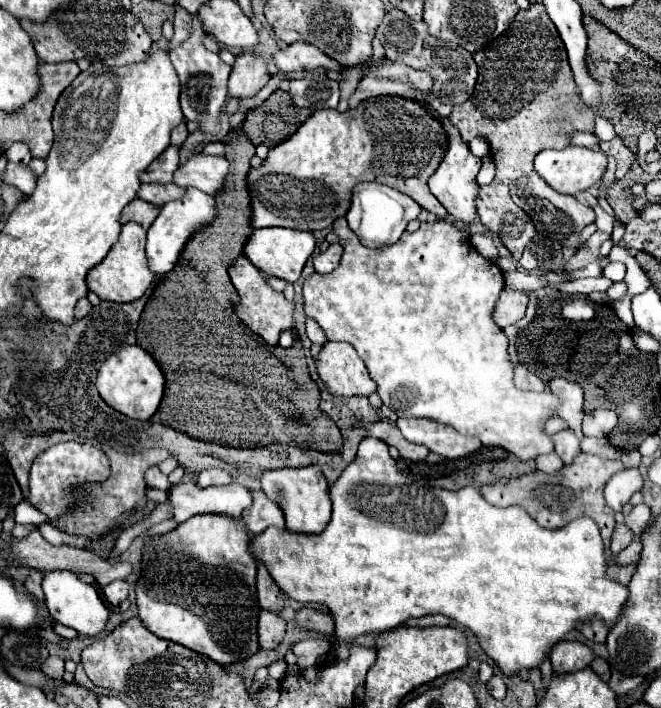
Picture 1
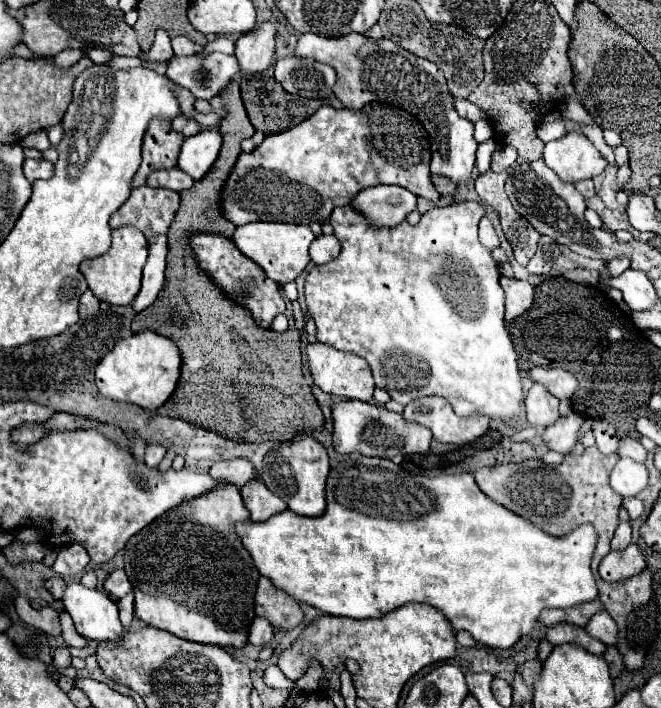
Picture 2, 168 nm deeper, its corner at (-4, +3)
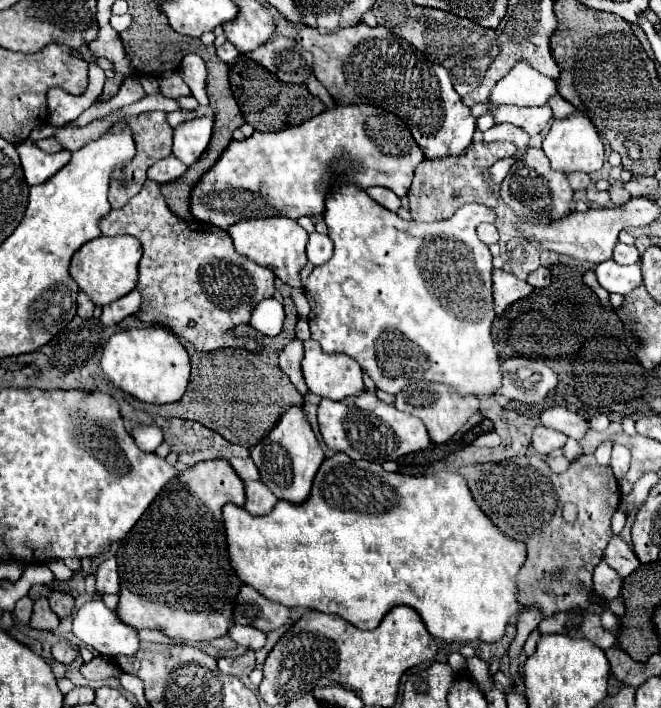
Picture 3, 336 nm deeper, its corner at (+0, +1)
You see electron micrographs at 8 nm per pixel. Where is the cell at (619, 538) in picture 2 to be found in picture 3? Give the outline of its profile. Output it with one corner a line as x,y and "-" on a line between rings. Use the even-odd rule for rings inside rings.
614,536
608,542
608,546
604,550
604,562
608,566
612,566
620,578
630,576
640,566
640,560
636,558
634,550
620,536

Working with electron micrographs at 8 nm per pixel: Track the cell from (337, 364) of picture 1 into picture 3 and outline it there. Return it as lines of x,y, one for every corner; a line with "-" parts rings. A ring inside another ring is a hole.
316,340
304,342
302,372
312,394
344,400
364,390
362,368
346,354
328,354

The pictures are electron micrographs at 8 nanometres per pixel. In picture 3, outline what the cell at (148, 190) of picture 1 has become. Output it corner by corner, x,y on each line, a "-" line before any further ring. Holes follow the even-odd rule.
170,154
168,158
156,162
148,170
148,178
156,180
158,184
164,184
164,182
172,182
172,180
180,178
180,174
184,174
184,172
186,172
186,166
174,154

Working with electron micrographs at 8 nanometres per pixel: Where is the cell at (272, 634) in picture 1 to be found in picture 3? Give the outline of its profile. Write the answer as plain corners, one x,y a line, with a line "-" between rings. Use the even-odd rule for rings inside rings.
232,626
228,630
228,636
236,644
240,644
240,646
244,646
248,650
260,650
266,644
266,634
256,630
256,628
252,628
252,626
246,626
246,628
244,626

